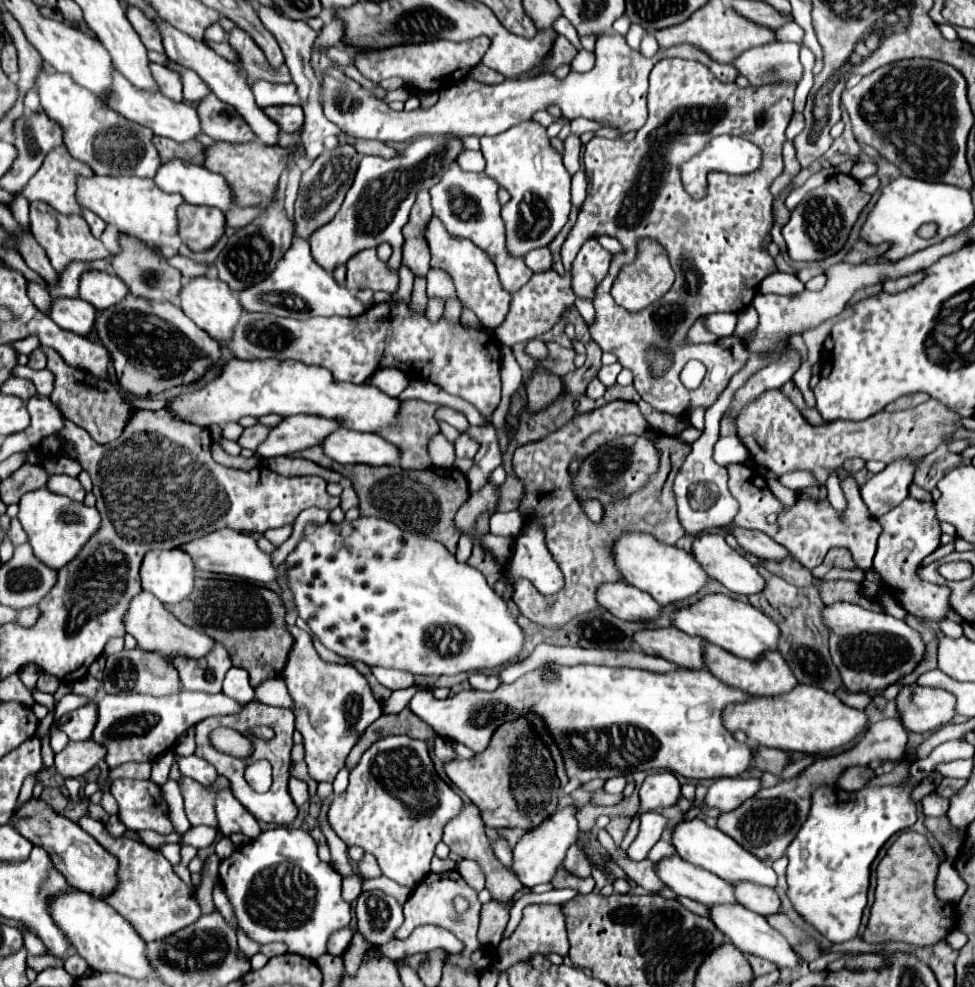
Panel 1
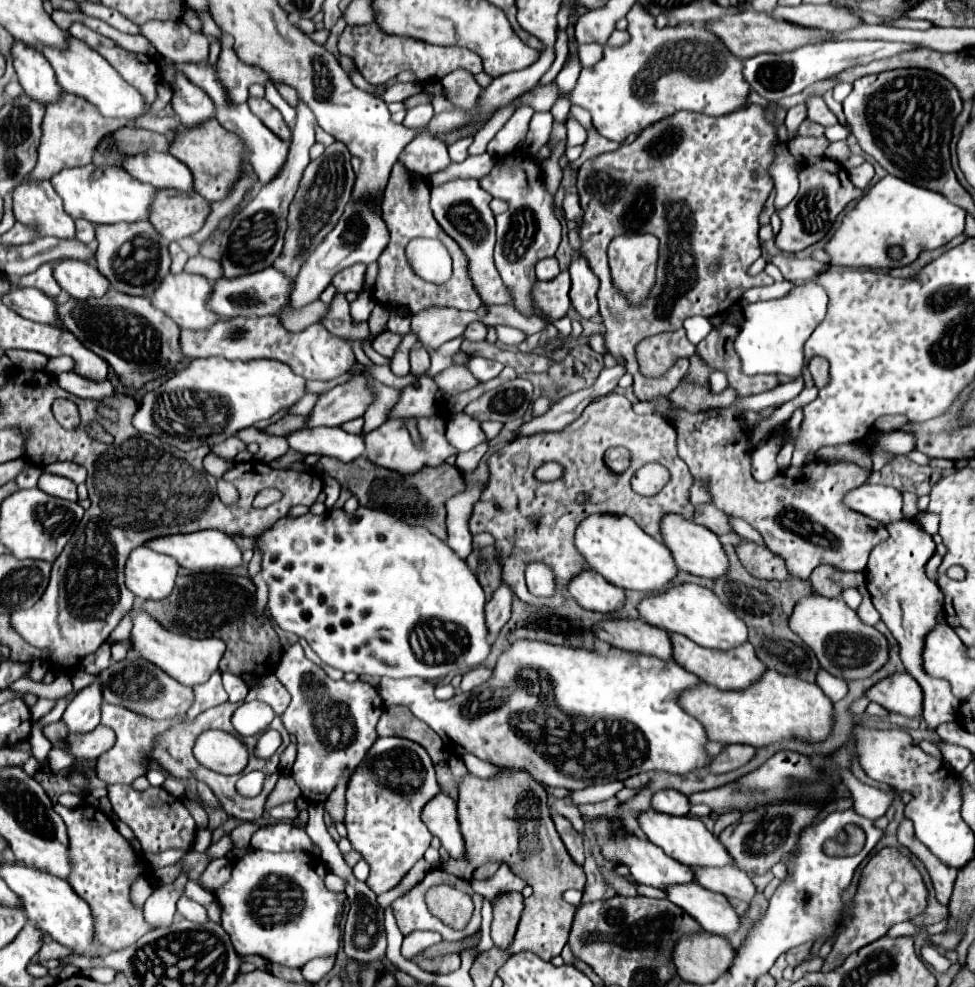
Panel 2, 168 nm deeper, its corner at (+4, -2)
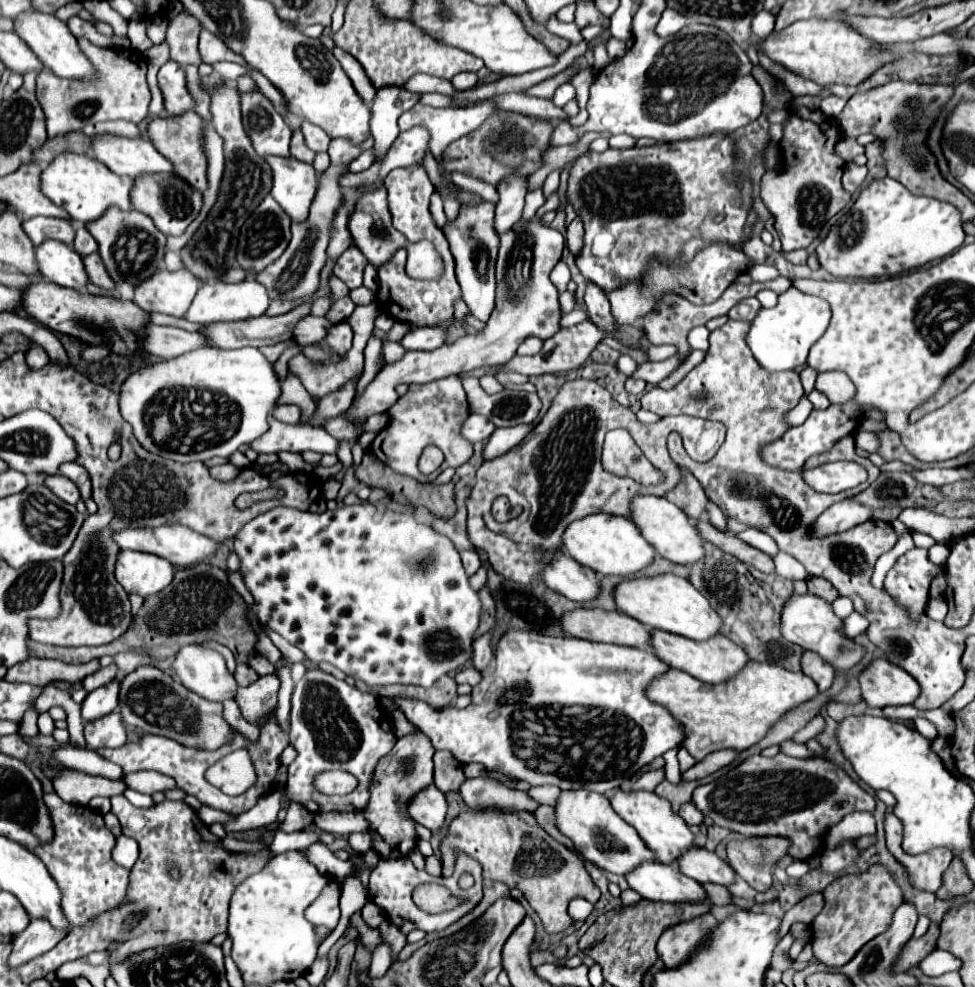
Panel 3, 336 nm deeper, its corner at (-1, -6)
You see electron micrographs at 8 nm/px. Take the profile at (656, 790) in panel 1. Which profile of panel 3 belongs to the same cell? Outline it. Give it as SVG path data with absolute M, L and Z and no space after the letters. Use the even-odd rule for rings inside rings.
M685 803L681 809L679 809L679 815L687 821L689 827L693 825L701 825L703 823L703 813L697 811L697 807L693 803Z

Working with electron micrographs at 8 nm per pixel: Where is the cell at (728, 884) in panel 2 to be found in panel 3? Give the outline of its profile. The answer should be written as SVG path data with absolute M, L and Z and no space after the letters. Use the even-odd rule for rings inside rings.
M691 847L691 851L679 855L677 865L683 875L699 883L711 881L719 885L729 885L735 881L735 871L723 859L703 847Z

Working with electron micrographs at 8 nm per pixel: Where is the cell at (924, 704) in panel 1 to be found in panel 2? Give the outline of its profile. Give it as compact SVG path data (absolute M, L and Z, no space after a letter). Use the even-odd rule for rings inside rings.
M896 673L882 679L866 693L866 697L890 713L898 713L910 719L922 717L924 693L918 681L914 681L908 673Z

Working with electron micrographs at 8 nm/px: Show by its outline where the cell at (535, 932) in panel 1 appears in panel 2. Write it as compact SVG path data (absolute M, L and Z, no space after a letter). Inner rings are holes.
M502 767L490 779L480 779L468 773L460 781L458 791L458 821L466 841L466 859L450 859L446 865L442 865L442 869L456 877L472 879L474 869L486 861L502 861L510 865L516 875L526 879L534 893L524 903L518 931L506 953L514 955L520 951L534 951L544 961L550 961L552 957L560 955L562 947L566 945L576 911L574 905L562 901L562 893L572 887L584 889L586 875L582 867L572 861L554 827L546 785L536 781L526 771Z

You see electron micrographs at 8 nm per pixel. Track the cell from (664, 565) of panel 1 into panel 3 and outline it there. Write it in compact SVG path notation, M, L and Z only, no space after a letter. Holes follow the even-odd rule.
M593 513L589 517L571 523L563 533L563 547L575 561L593 569L595 573L619 577L639 573L655 557L655 549L643 539L639 529L627 517L615 517L607 513Z

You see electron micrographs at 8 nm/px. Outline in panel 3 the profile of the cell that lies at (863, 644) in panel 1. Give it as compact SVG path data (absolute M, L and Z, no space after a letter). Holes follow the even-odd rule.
M807 593L807 595L793 595L793 599L787 599L787 603L783 607L783 615L781 615L783 637L787 641L807 649L807 651L813 651L813 653L821 655L837 671L839 669L851 669L865 655L861 645L857 645L855 641L843 637L841 627L843 627L843 621L839 617L835 617L835 613L831 609L831 603L827 603L825 599L819 599L819 597L811 595L811 593Z

